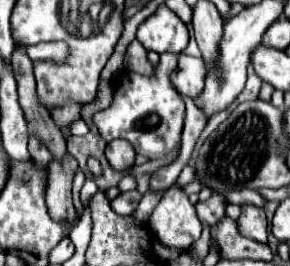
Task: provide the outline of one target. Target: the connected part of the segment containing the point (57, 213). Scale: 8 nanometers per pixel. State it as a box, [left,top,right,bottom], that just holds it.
[47,153,79,219]

